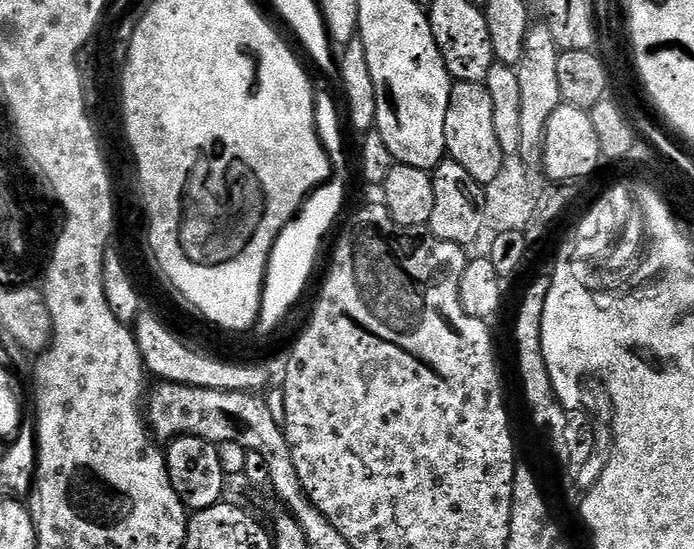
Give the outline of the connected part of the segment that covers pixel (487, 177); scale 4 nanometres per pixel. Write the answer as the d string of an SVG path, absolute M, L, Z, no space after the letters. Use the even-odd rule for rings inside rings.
M453 83L450 106L446 110L446 146L447 155L479 184L491 184L506 168L504 151L494 134L494 106L483 83Z

